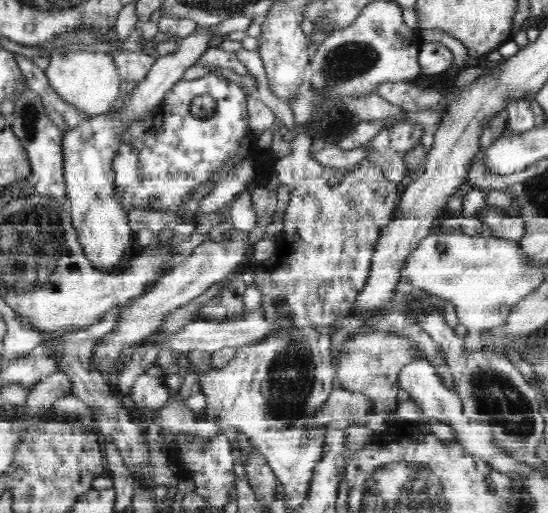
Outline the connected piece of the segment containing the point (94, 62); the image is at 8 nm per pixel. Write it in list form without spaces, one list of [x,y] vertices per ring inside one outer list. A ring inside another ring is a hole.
[[[78,50],[54,54],[45,69],[49,85],[62,101],[91,117],[104,115],[120,94],[121,76],[114,59],[108,53]]]

